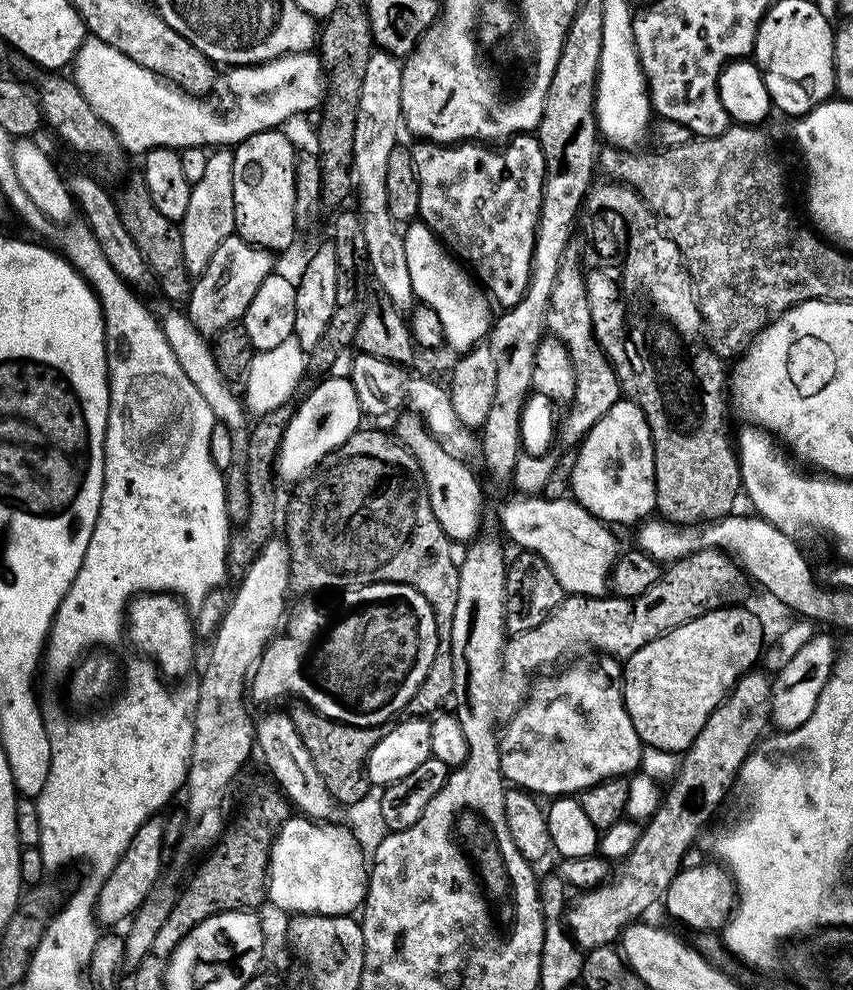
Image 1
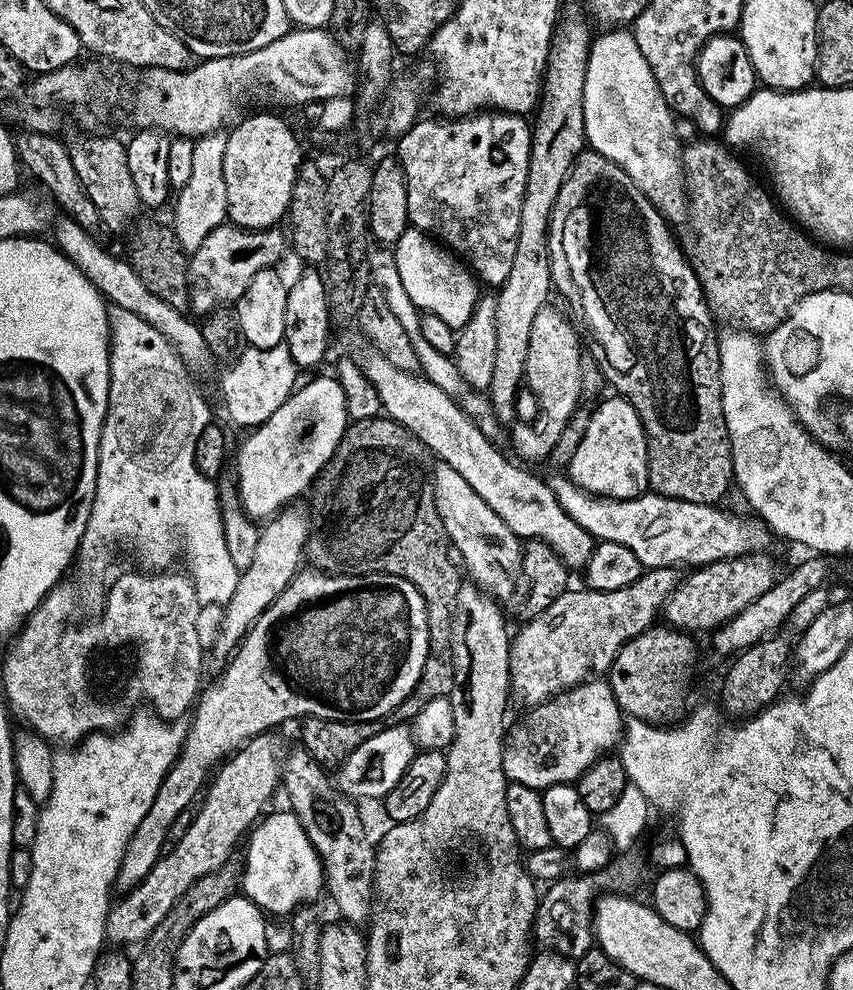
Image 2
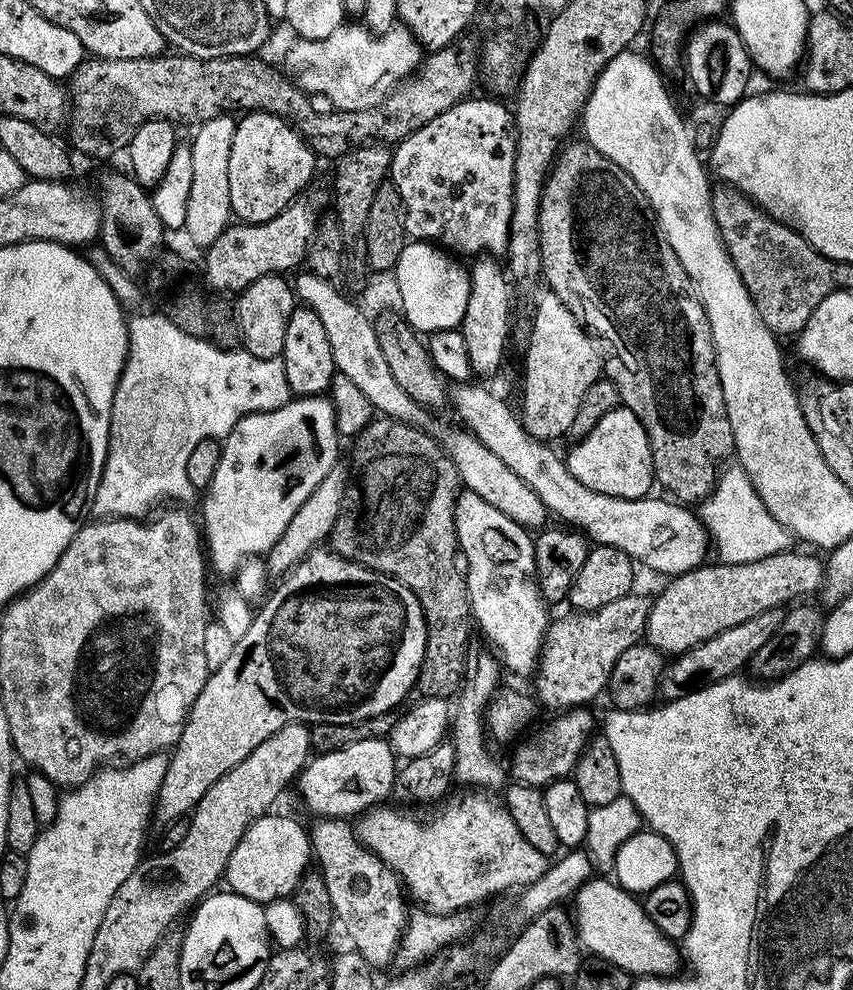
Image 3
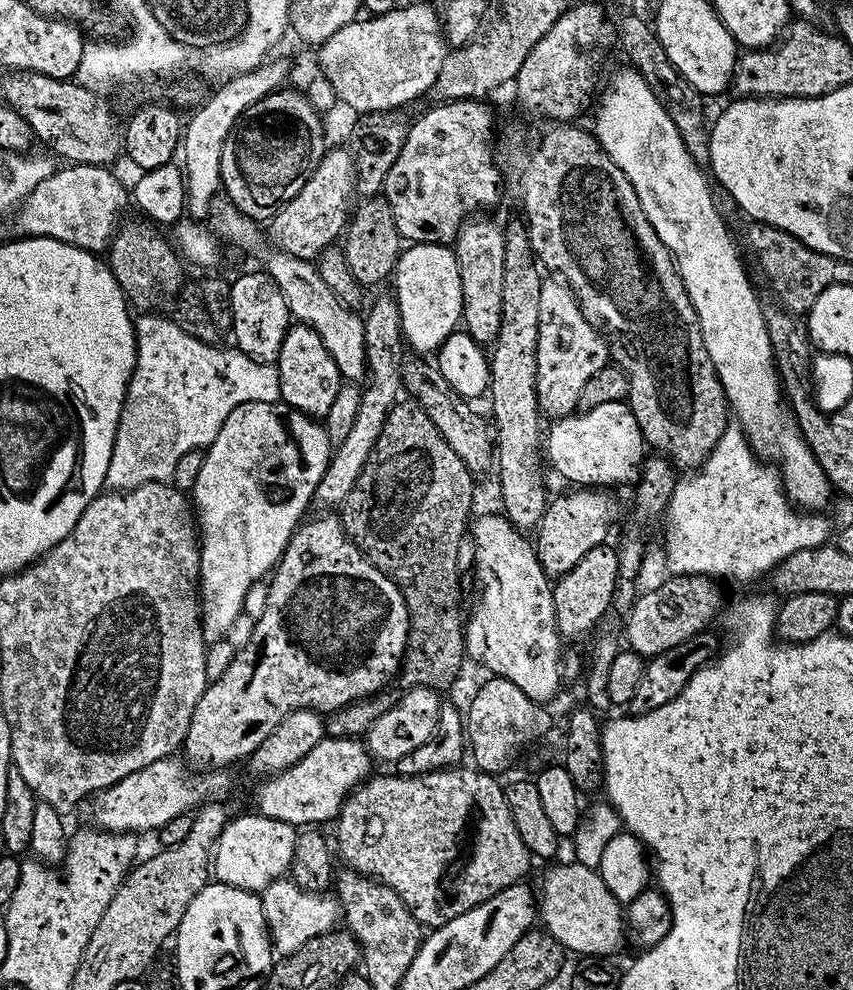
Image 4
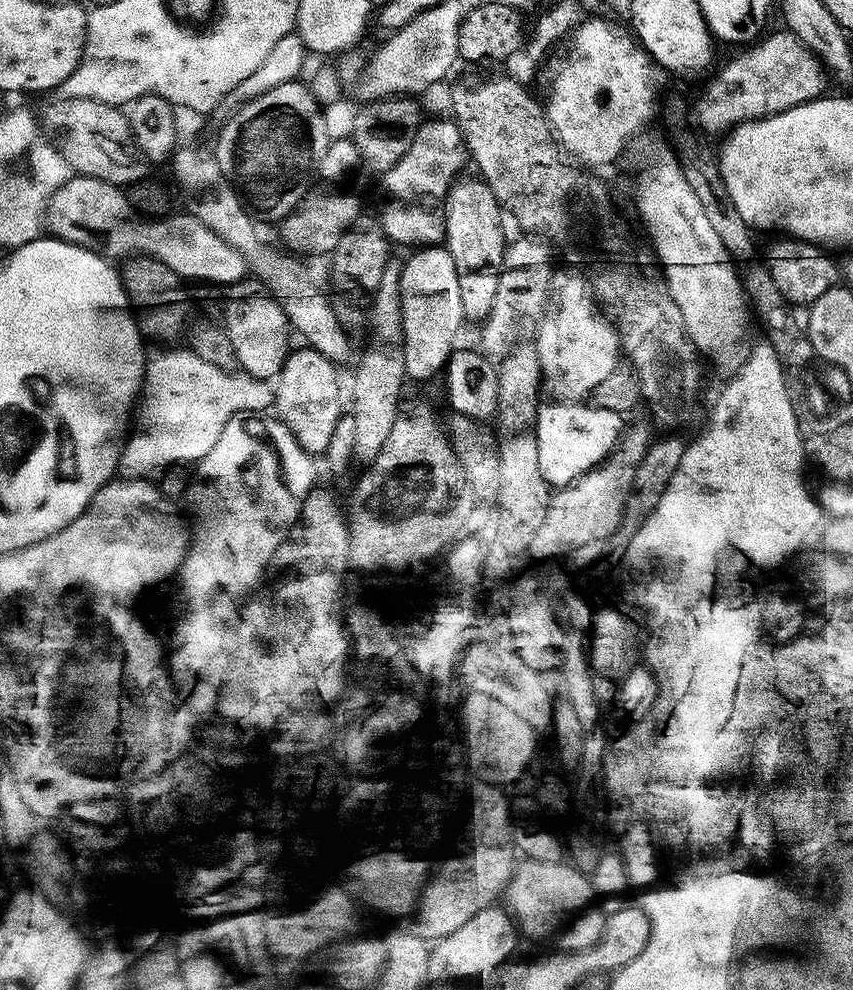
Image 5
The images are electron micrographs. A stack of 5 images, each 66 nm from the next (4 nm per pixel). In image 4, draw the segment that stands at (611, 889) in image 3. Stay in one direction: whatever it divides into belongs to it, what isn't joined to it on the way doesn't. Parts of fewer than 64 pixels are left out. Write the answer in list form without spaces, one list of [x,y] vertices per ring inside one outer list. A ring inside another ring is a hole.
[[[577,862],[560,864],[548,872],[544,880],[544,897],[538,900],[538,916],[543,922],[543,931],[549,932],[557,942],[569,953],[581,952],[584,956],[608,956],[616,952],[624,944],[626,936],[626,916],[622,904],[608,892],[599,872],[595,868],[587,868]]]

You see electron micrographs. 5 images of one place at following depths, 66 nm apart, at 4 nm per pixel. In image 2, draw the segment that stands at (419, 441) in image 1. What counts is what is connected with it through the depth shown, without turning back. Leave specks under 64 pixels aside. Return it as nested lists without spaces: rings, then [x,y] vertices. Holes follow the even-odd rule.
[[[440,462],[435,465],[432,477],[439,517],[442,518],[449,543],[469,569],[471,581],[495,599],[510,597],[519,581],[523,541],[456,470]]]

